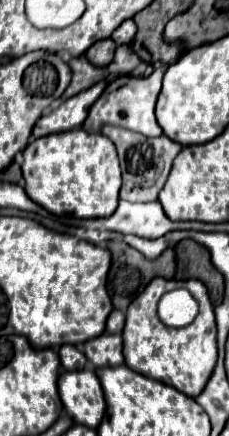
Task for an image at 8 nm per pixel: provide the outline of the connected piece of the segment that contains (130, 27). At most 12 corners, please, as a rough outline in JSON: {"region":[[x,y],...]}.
{"region":[[132,19],[114,31],[112,39],[118,45],[130,45],[136,33]]}

